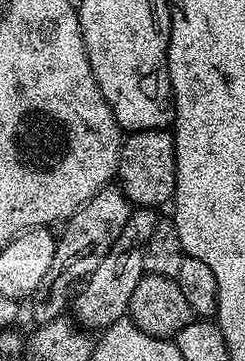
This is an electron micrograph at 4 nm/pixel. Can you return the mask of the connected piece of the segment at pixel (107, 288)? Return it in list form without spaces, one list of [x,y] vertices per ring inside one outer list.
[[[136,207],[132,211],[129,222],[125,222],[125,230],[121,230],[117,242],[113,242],[109,254],[105,254],[105,258],[101,258],[97,270],[93,270],[91,275],[82,281],[83,289],[80,290],[76,300],[74,297],[73,319],[80,328],[102,330],[111,324],[116,324],[128,315],[133,290],[145,275],[143,251],[147,245],[147,239],[153,234],[156,223],[156,209]]]

